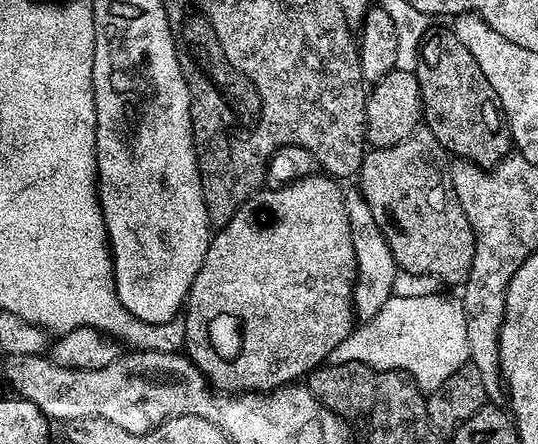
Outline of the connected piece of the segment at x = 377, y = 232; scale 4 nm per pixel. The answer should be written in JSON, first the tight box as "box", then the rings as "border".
{"box":[345,189,397,323],"border":[[[348,189],[345,194],[345,212],[349,216],[349,232],[353,240],[353,256],[357,260],[355,269],[355,287],[353,288],[353,304],[355,316],[360,323],[367,323],[371,318],[385,308],[385,304],[392,298],[394,276],[397,271],[395,257],[377,224],[373,220],[373,208],[363,199],[358,189]]]}

